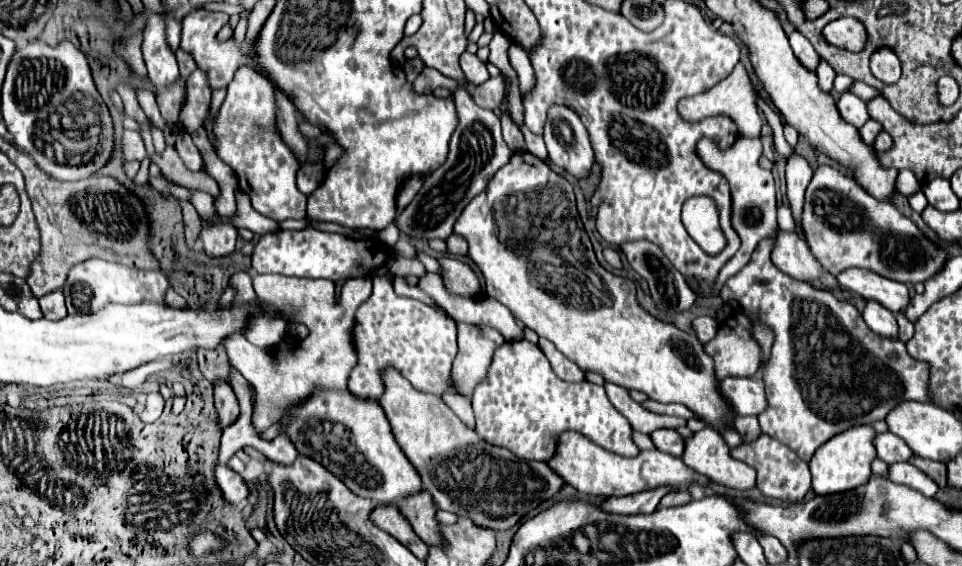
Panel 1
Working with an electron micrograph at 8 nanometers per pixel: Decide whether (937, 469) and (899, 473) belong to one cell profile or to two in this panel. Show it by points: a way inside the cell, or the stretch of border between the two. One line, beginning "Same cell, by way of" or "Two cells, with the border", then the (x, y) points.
Two cells, with the border (908, 461), (922, 469), (924, 474), (927, 474), (936, 482), (939, 489)

